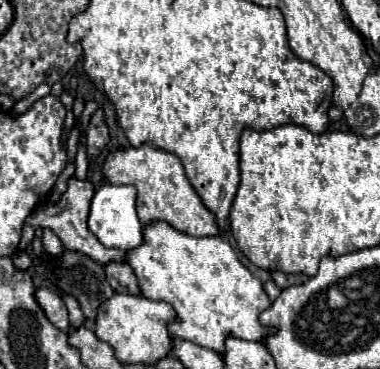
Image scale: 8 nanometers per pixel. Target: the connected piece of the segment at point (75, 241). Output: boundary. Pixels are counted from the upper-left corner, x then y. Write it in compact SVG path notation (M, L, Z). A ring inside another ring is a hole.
M75 177L69 181L69 189L63 193L61 201L55 205L55 207L37 207L27 223L35 225L35 227L41 227L41 229L51 229L59 239L61 243L65 245L65 249L69 251L79 251L87 257L91 257L93 261L101 263L101 265L109 265L113 261L117 263L125 263L127 259L127 251L121 251L121 249L107 249L105 245L99 243L99 239L89 231L87 227L87 217L89 217L89 205L91 205L91 197L93 197L93 187L91 183L87 181L77 181Z

